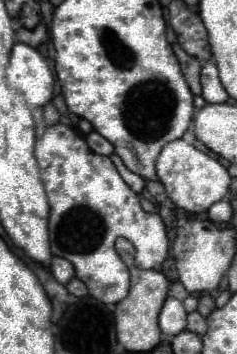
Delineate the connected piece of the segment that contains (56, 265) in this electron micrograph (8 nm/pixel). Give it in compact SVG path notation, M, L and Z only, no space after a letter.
M53 257L51 273L53 273L53 277L55 277L59 283L63 283L63 285L67 285L67 283L75 277L73 265L69 265L69 261L65 261L63 257Z

